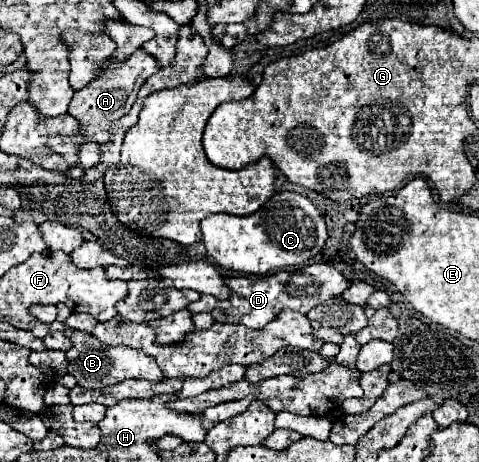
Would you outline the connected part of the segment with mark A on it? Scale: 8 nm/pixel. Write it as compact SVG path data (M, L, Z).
M136 51L136 53L130 55L130 59L124 65L110 67L104 75L92 79L88 87L76 91L74 97L72 97L72 101L70 101L68 113L74 119L80 121L80 127L82 127L84 133L92 135L98 143L106 143L110 139L110 133L108 133L110 125L114 125L120 117L124 117L124 115L130 113L140 87L158 69L160 69L160 65L156 63L156 59L152 55L148 55L146 51Z

